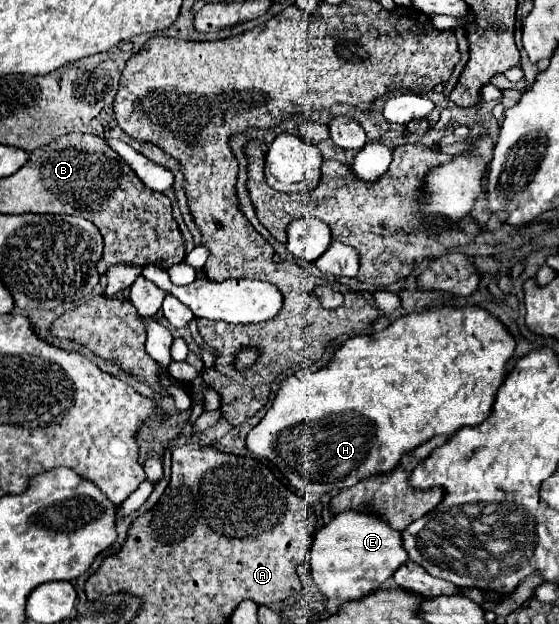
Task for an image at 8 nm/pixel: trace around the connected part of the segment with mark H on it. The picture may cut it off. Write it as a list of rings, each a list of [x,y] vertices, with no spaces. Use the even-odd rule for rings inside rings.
[[[435,307],[435,309],[427,309],[423,313],[409,313],[399,317],[395,323],[391,323],[389,327],[385,327],[383,331],[375,331],[369,335],[355,335],[351,339],[347,339],[337,353],[333,355],[333,359],[329,361],[327,367],[315,371],[315,373],[305,373],[305,371],[297,371],[293,375],[289,375],[277,391],[277,399],[271,405],[271,409],[265,413],[265,417],[247,433],[245,437],[245,447],[257,455],[257,457],[265,457],[269,459],[281,473],[283,477],[289,481],[291,489],[297,491],[301,497],[305,497],[307,501],[313,499],[313,493],[317,495],[333,495],[339,489],[347,489],[357,485],[361,479],[367,477],[377,477],[377,475],[385,475],[391,473],[401,457],[413,449],[417,449],[419,445],[423,445],[425,441],[429,441],[435,435],[455,435],[461,427],[467,425],[479,425],[481,421],[485,421],[491,413],[493,401],[495,401],[495,393],[501,387],[501,383],[505,381],[505,365],[509,361],[509,357],[515,351],[515,339],[511,337],[511,333],[505,329],[505,325],[501,321],[497,321],[493,315],[489,315],[483,309],[477,307]]]

